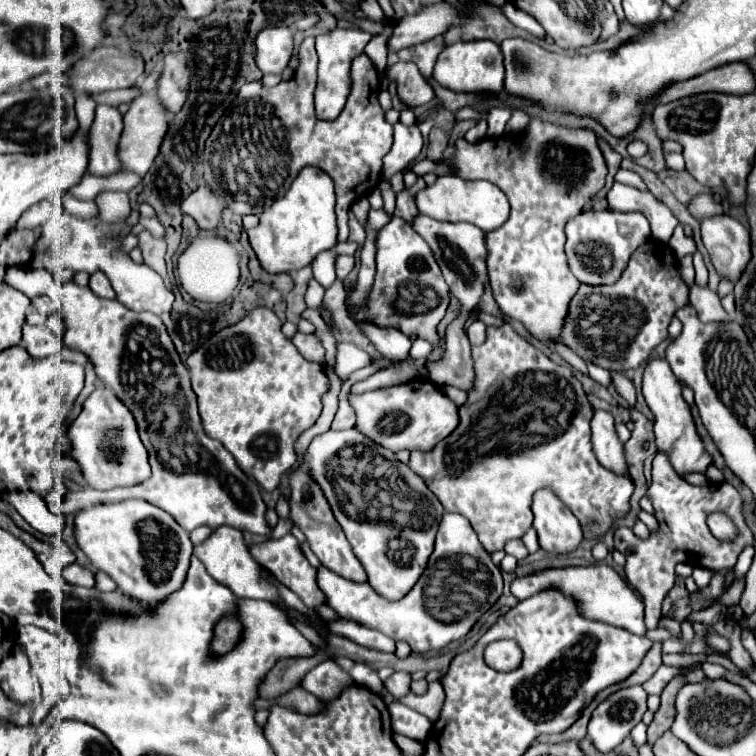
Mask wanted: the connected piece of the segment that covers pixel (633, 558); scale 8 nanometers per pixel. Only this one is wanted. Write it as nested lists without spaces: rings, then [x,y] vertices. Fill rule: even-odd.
[[[664,452],[654,456],[652,468],[652,484],[647,490],[652,502],[654,516],[658,520],[658,530],[652,532],[646,540],[638,538],[632,528],[616,528],[614,530],[614,548],[626,556],[626,578],[628,584],[642,596],[646,604],[646,628],[654,630],[660,620],[660,604],[664,596],[674,586],[674,566],[680,562],[688,562],[690,552],[696,552],[696,560],[702,560],[702,566],[708,570],[732,568],[738,560],[738,554],[754,544],[754,534],[746,526],[742,516],[742,498],[732,484],[708,484],[708,486],[692,486],[684,482],[676,472]],[[712,512],[726,512],[734,520],[740,530],[740,536],[734,542],[716,540],[708,526],[706,518]]]

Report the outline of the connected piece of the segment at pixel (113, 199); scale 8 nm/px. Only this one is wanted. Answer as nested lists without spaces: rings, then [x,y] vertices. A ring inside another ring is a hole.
[[[102,192],[100,194],[100,218],[116,222],[130,214],[130,200],[126,192]]]

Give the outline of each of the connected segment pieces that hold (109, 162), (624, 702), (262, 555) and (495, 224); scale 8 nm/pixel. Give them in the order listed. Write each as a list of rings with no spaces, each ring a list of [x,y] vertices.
[[[98,106],[90,128],[90,166],[92,176],[112,176],[122,170],[118,160],[118,140],[122,134],[122,114],[112,106]]]
[[[630,686],[608,696],[592,714],[588,724],[588,738],[600,748],[610,752],[616,748],[630,730],[642,720],[646,712],[646,692],[642,686]]]
[[[286,534],[284,538],[280,540],[266,540],[262,544],[254,544],[250,546],[250,552],[252,556],[256,558],[256,562],[268,570],[270,574],[274,574],[274,578],[284,584],[286,588],[290,588],[294,594],[298,594],[306,606],[314,608],[318,604],[324,604],[324,594],[320,592],[318,584],[316,584],[316,568],[312,568],[308,564],[308,560],[304,558],[304,554],[300,552],[300,544],[298,540],[292,536],[292,534]]]
[[[440,176],[432,186],[426,186],[416,194],[416,206],[420,214],[426,214],[436,220],[446,220],[446,222],[470,222],[484,232],[500,228],[510,214],[510,204],[508,198],[496,188],[494,184],[488,184],[484,180],[468,182],[458,176]]]

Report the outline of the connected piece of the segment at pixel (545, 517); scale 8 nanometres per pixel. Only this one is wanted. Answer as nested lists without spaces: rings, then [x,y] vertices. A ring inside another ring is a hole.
[[[542,488],[534,494],[532,512],[534,512],[534,528],[538,530],[540,546],[544,550],[548,550],[548,552],[572,552],[582,542],[582,526],[580,526],[578,518],[570,512],[570,508],[550,488]]]

